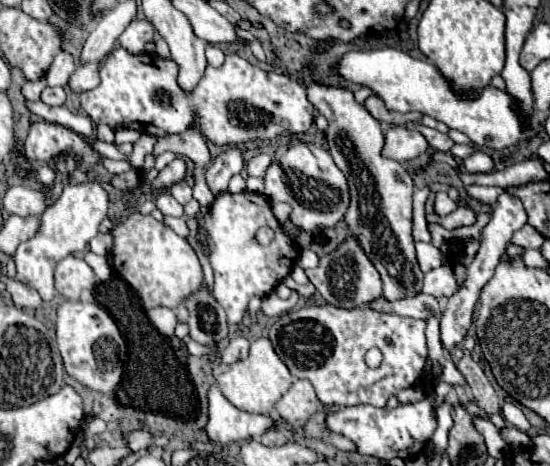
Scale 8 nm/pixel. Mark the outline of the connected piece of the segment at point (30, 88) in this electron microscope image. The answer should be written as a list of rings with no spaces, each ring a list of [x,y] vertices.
[[[42,76],[42,78],[38,78],[38,80],[26,82],[26,84],[22,86],[22,94],[26,96],[26,100],[30,100],[30,102],[38,102],[38,100],[40,100],[40,94],[42,94],[44,88],[46,88],[46,78]]]

